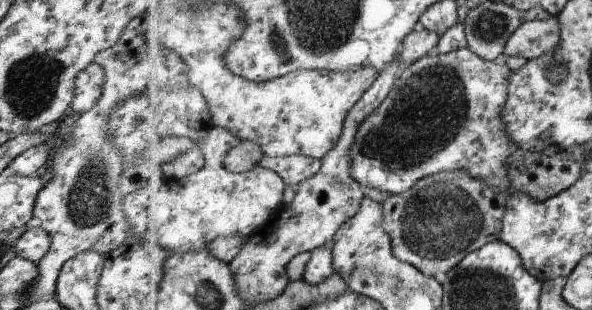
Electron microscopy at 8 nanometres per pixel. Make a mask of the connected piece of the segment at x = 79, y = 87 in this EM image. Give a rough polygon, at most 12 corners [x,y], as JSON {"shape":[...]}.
{"shape":[[93,61],[76,74],[68,105],[83,114],[101,94],[103,69]]}

